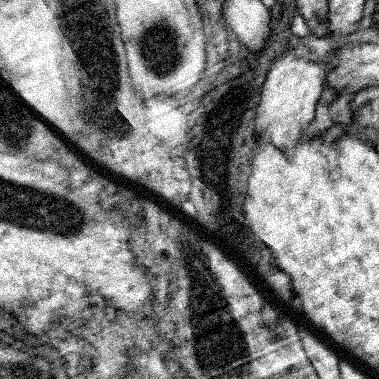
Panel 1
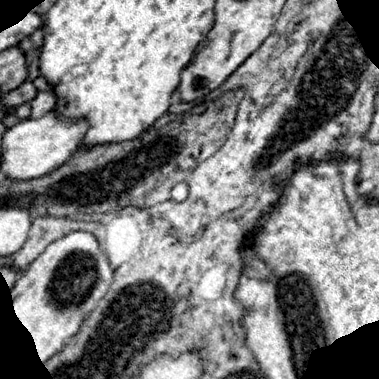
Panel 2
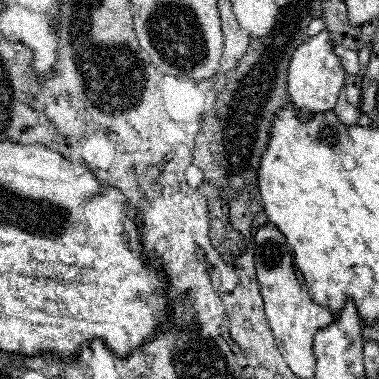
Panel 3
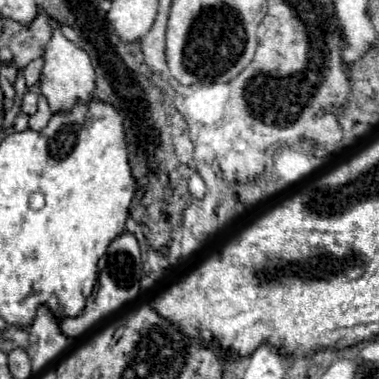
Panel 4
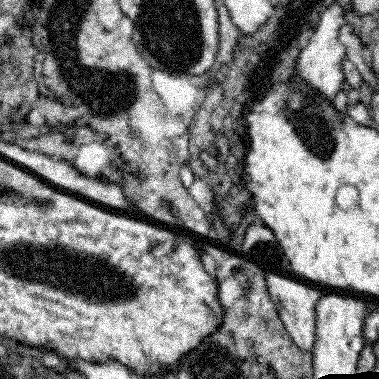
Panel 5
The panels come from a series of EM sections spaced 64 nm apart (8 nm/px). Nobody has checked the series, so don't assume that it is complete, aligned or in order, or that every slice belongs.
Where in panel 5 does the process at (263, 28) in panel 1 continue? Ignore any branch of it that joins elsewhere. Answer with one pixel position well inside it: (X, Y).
(248, 8)

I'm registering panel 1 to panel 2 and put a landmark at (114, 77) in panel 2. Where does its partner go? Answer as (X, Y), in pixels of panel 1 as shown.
(304, 194)

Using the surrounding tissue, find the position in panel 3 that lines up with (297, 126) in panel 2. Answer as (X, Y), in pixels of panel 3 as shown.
(182, 314)

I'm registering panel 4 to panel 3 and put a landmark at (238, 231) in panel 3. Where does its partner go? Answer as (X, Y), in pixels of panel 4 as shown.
(152, 248)

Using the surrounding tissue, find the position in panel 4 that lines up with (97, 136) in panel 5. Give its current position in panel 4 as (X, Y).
(289, 143)

